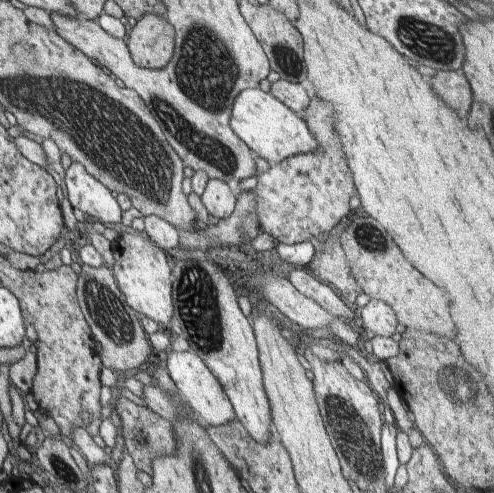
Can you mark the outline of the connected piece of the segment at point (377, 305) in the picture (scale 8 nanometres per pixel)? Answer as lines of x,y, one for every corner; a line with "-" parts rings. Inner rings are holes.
372,299
366,306
356,309
357,325
361,330
370,330
381,337
391,337
398,326
396,313
384,301

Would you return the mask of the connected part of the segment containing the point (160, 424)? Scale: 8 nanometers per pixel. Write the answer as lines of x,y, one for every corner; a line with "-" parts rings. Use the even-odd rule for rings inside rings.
120,395
117,398
116,412
120,416
125,446
133,458
137,470
152,474
151,462
162,455
170,455
175,451
177,442
174,436
174,424
164,420
148,407
135,404

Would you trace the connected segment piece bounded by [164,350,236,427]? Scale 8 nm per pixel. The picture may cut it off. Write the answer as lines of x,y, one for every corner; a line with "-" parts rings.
168,350
164,366
176,383
181,396
205,426
219,427
236,418
232,403
223,386
220,386
206,363
192,350
180,352

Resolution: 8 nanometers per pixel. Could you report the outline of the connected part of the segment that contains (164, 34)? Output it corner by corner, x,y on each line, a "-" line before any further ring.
142,15
128,34
127,47
135,64
147,69
164,68
174,52
174,30
166,16

